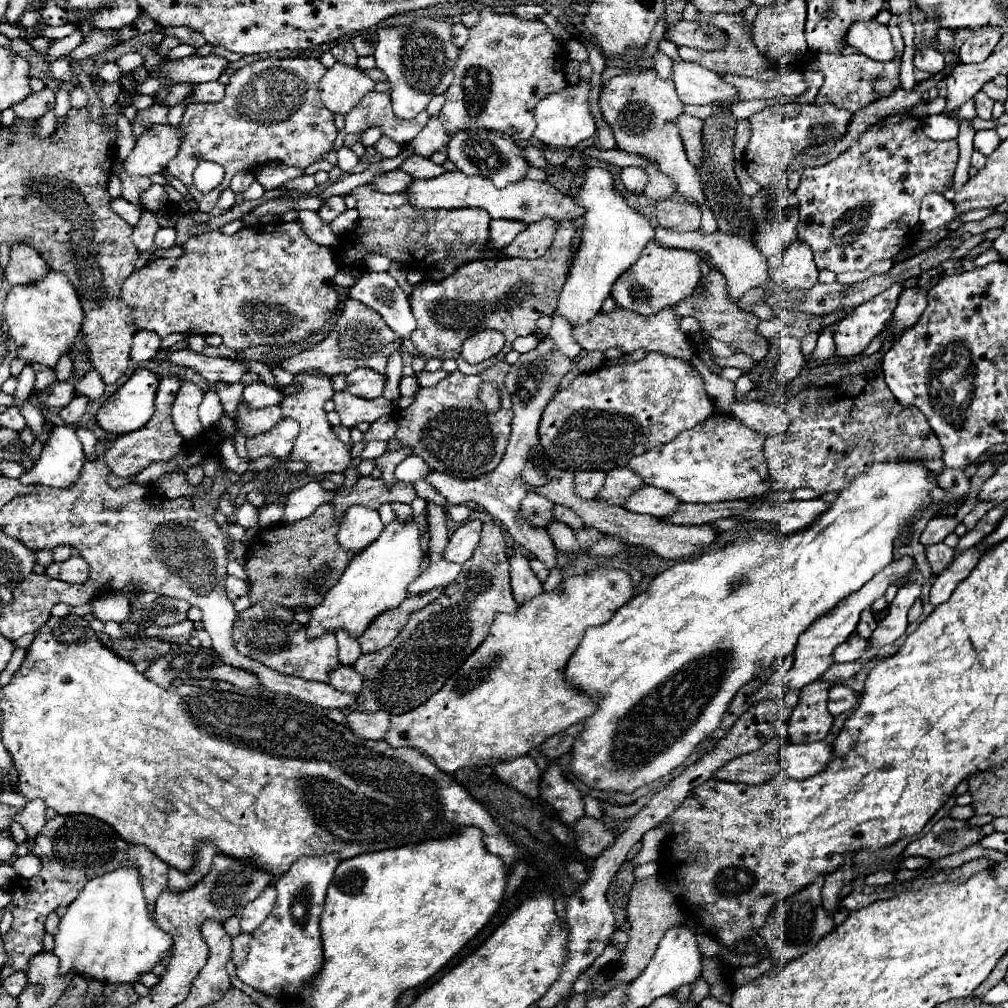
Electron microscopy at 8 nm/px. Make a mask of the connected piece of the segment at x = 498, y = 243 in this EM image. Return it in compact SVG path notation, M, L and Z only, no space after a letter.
M492 219L490 221L490 241L482 249L482 255L490 253L490 251L504 249L524 229L526 229L526 225L520 223L520 221L500 221L500 219Z

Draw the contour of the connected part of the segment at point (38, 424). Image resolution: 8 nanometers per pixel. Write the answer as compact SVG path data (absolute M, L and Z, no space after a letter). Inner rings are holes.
M24 401L22 405L20 405L20 409L22 409L22 415L24 415L24 419L26 419L26 423L32 427L32 431L36 433L36 437L40 437L42 439L42 443L46 443L46 439L48 439L48 433L42 429L42 423L44 423L44 413L42 413L42 409L40 407L36 407L36 405L32 405L30 401Z

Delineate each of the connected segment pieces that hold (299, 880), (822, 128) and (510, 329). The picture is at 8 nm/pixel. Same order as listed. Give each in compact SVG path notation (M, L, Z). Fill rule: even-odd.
M336 853L320 857L302 857L294 861L292 867L276 879L276 905L268 919L252 933L248 957L244 965L236 971L242 983L282 1003L302 999L306 985L314 977L318 977L324 967L318 923L326 901L326 889L334 877L334 869L338 867L338 863L340 857L336 857Z
M780 103L768 107L750 117L750 141L744 151L746 171L754 181L766 189L788 189L786 169L796 153L816 149L816 155L824 155L826 145L844 135L852 113L838 109L834 105L800 105L800 103Z
M564 221L556 229L552 247L538 259L480 259L460 265L450 277L442 281L422 281L414 285L410 293L410 307L418 321L418 327L410 337L412 343L426 359L454 359L458 363L458 371L464 375L482 373L486 367L502 361L504 355L512 351L512 343L518 335L532 335L538 317L552 315L556 311L558 295L568 275L568 265L574 259L574 253L570 249L574 235L574 223ZM482 329L502 331L506 343L498 355L490 357L488 361L470 365L464 361L460 349L464 339Z

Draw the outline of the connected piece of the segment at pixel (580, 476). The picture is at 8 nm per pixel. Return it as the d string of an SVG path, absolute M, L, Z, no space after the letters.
M582 471L576 473L576 493L580 497L596 497L596 493L602 489L604 485L604 471Z

